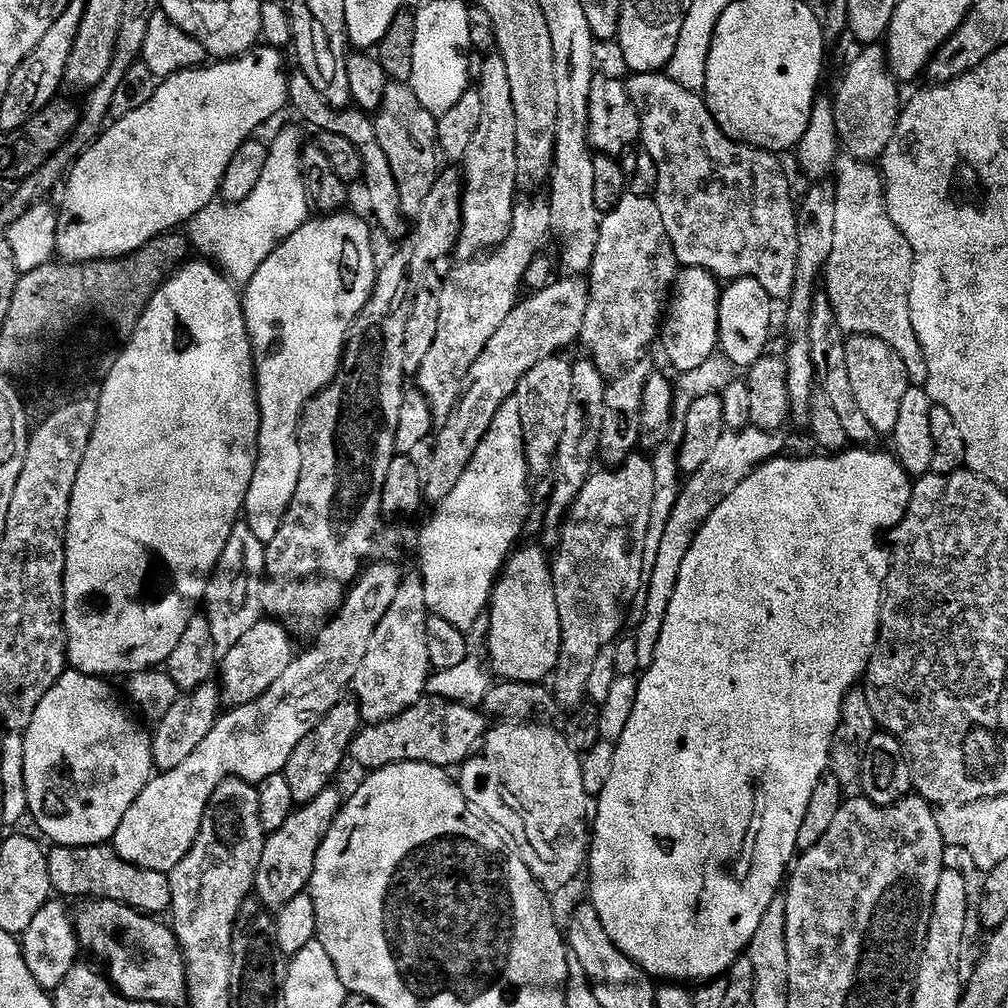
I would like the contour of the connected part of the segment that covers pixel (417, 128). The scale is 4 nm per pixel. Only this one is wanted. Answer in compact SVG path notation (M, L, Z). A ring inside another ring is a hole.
M395 82L389 83L382 98L382 106L374 114L376 141L390 162L390 174L398 184L400 210L408 218L416 217L438 175L436 122L437 117L426 111L422 102L418 102L408 84Z

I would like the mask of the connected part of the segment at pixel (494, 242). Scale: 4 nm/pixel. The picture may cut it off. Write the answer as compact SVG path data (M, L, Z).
M498 54L484 57L482 78L478 91L482 98L482 119L478 121L478 130L470 142L462 161L463 196L461 198L461 232L455 246L454 256L457 261L467 262L483 257L503 242L512 225L512 209L517 203L518 189L518 118L514 115L514 98L510 94L510 77L506 75L506 62Z

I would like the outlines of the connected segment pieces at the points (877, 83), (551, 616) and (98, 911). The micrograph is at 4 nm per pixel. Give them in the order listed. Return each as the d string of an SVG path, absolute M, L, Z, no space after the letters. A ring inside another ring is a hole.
M880 44L865 46L854 66L844 68L842 74L844 81L834 95L836 135L847 155L865 162L879 161L894 138L902 111L901 85L888 70L887 51Z
M524 548L513 551L508 557L508 563L504 565L504 570L500 574L500 579L496 581L492 589L492 599L490 601L490 611L486 616L486 624L488 620L488 656L490 661L490 668L493 673L496 672L501 681L511 682L514 684L539 684L547 681L549 677L553 675L556 670L556 666L559 662L560 654L560 622L558 614L558 605L555 602L554 586L552 584L552 570L550 567L550 560L547 556L544 557L544 552L540 548Z
M89 899L80 908L80 913L75 913L74 923L76 925L76 939L79 947L84 948L88 952L93 952L98 959L104 963L103 971L106 973L107 979L110 981L113 988L116 989L119 995L124 996L128 1000L137 1000L142 1002L145 1006L152 1006L152 1004L180 1004L182 1005L188 1000L188 986L187 986L187 966L184 964L183 950L180 948L179 943L175 938L175 934L171 927L167 923L159 924L159 919L146 918L145 913L136 911L135 908L126 906L125 904L119 904L113 900L93 900Z

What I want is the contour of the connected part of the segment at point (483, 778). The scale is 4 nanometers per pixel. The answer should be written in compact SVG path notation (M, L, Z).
M501 723L485 735L482 747L459 769L458 775L469 804L510 838L522 862L545 890L564 888L579 872L581 875L590 847L590 798L586 786L582 786L581 757L566 742L563 731L554 729L543 724Z

